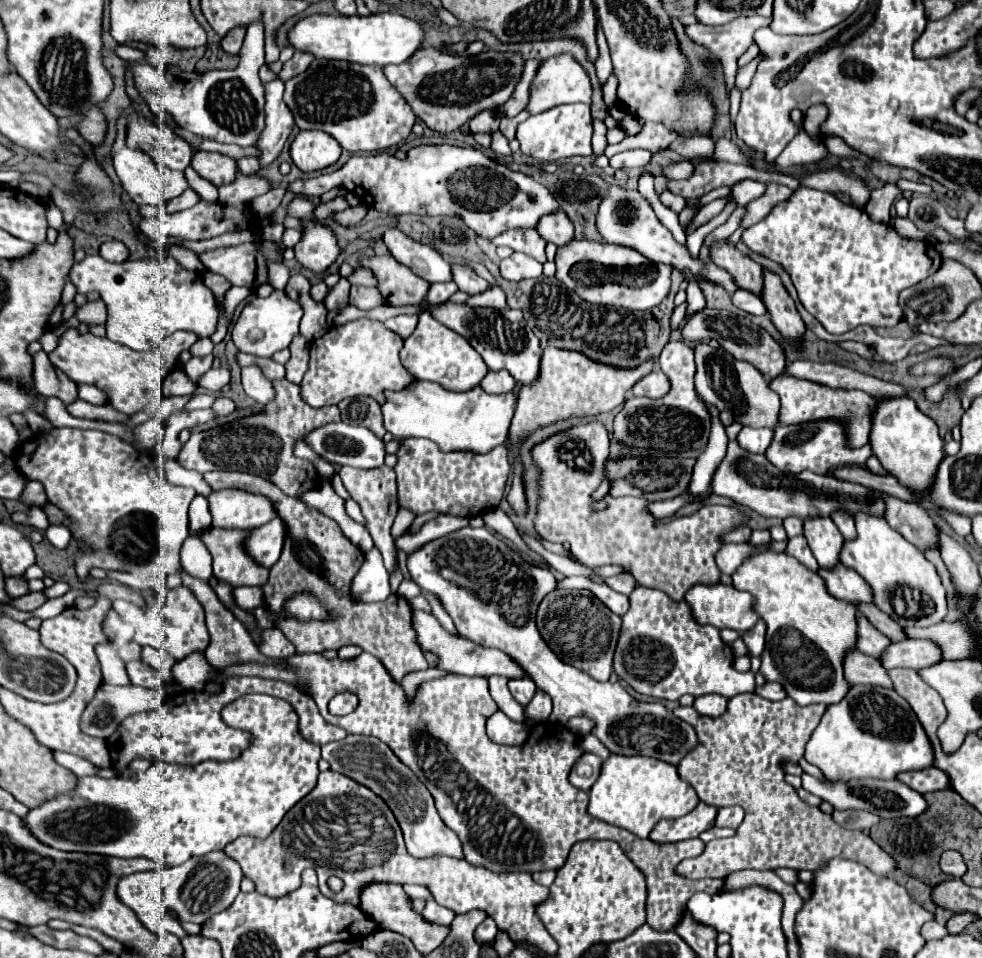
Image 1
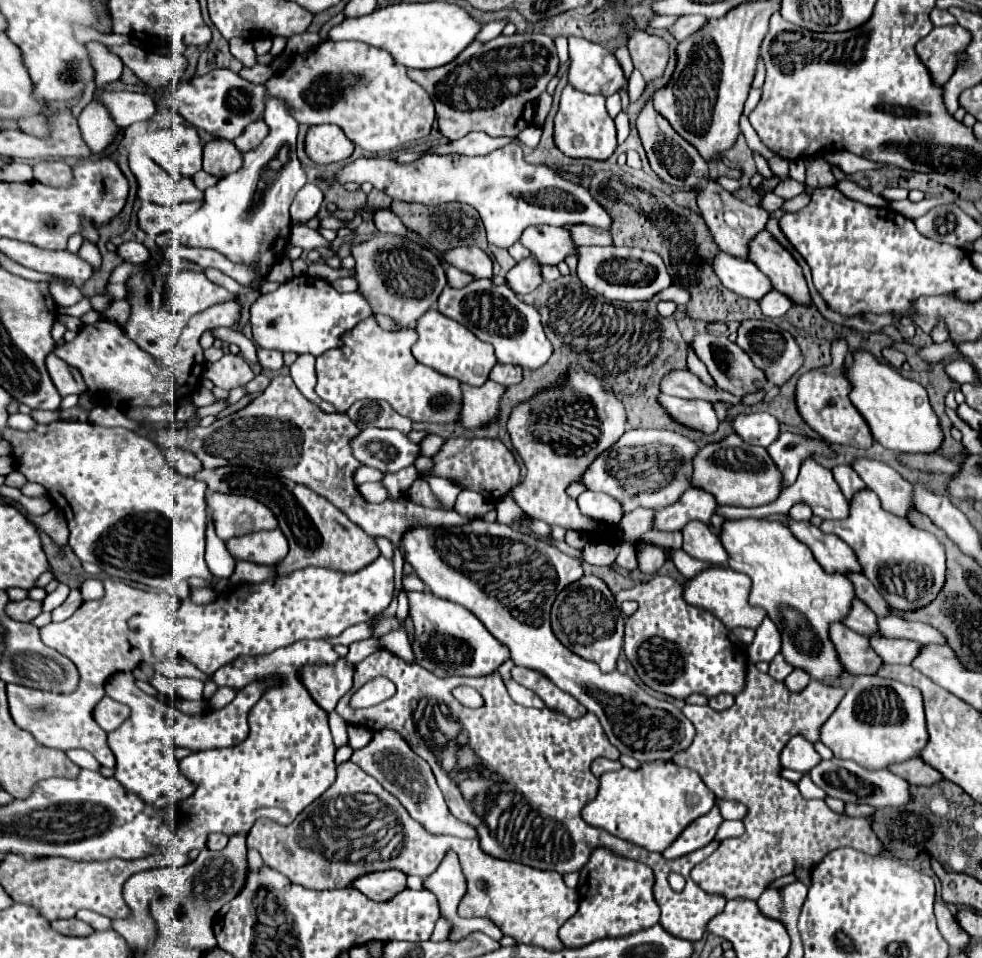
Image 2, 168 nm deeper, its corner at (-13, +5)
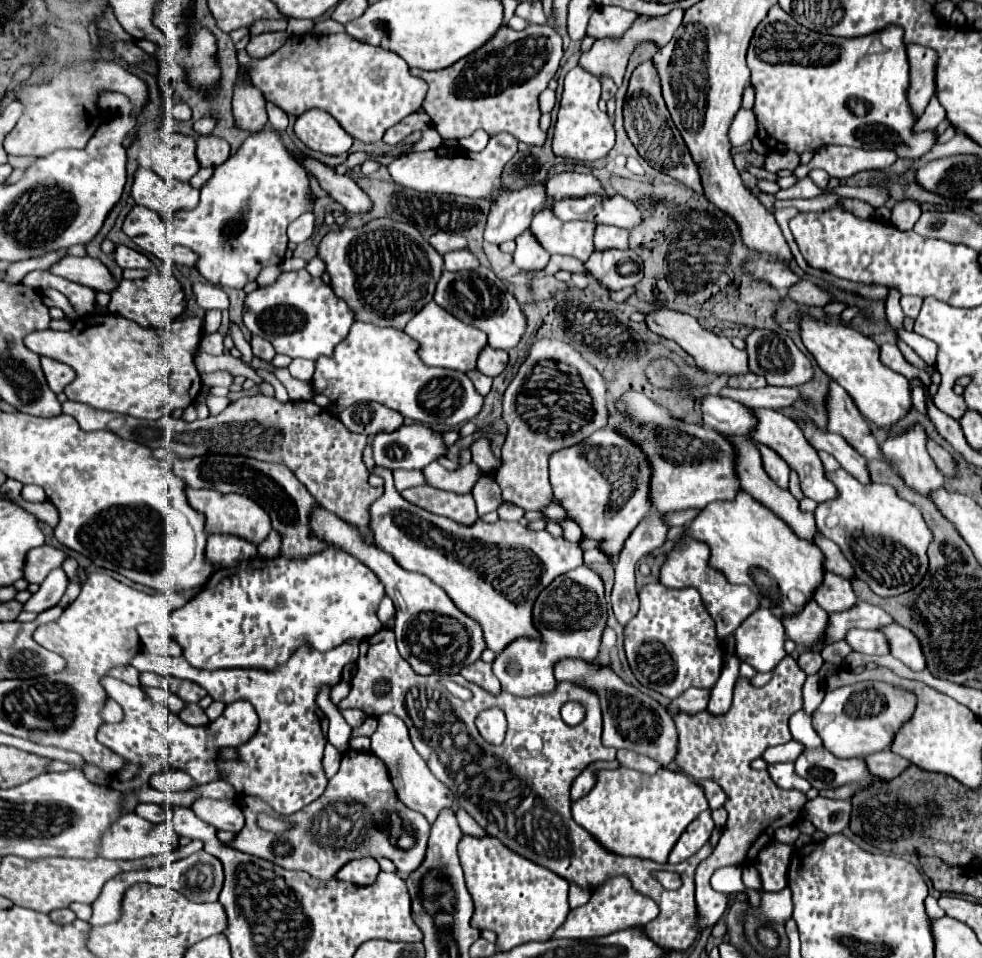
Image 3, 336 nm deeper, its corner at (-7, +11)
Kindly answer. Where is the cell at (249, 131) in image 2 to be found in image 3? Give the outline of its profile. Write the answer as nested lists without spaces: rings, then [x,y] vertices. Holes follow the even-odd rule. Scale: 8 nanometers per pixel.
[[[237,81],[237,87],[233,91],[233,119],[235,127],[241,131],[263,131],[267,127],[263,93],[259,93],[259,89],[255,89],[253,85],[241,85]]]

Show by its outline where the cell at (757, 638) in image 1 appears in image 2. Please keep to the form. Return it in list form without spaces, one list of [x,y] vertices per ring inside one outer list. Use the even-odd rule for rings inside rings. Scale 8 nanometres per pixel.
[[[767,617],[755,631],[755,639],[749,647],[749,659],[753,663],[759,663],[759,661],[771,663],[779,651],[781,651],[781,635],[775,623]]]

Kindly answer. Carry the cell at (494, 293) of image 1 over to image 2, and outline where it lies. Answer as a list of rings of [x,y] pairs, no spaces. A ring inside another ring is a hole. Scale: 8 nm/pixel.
[[[527,257],[523,261],[519,261],[509,273],[507,273],[507,283],[509,287],[517,293],[517,295],[527,295],[531,291],[535,291],[541,283],[543,283],[543,277],[541,277],[541,265],[533,259],[533,257]]]

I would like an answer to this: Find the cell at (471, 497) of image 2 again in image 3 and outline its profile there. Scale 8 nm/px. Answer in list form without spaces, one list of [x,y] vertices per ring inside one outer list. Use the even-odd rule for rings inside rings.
[[[503,501],[499,505],[497,513],[499,513],[499,519],[505,519],[505,521],[519,521],[525,515],[525,511],[521,507],[517,507],[515,503],[509,503],[509,501]]]

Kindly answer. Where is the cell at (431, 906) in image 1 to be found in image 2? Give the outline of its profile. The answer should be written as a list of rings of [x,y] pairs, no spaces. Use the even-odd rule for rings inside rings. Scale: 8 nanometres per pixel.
[[[439,919],[437,925],[435,925],[435,931],[431,935],[433,941],[445,941],[449,935],[449,921],[447,919]]]

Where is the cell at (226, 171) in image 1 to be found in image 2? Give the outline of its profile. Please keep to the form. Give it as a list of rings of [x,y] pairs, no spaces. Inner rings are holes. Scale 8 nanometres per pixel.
[[[215,139],[209,141],[203,149],[203,171],[213,173],[219,179],[237,171],[241,163],[243,163],[241,151],[237,151],[237,147],[231,141]]]

